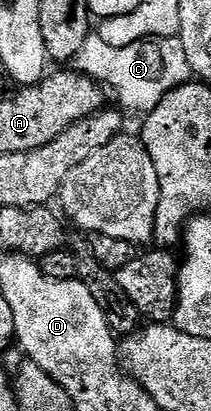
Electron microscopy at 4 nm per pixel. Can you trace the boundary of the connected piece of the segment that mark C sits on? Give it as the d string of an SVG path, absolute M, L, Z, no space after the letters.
M93 33L75 54L73 67L74 70L94 79L110 94L112 91L119 98L118 106L128 112L129 110L140 113L152 111L165 95L192 78L189 57L185 57L185 49L178 37L142 39L133 45L114 47L105 45L105 41L101 41L101 37Z

